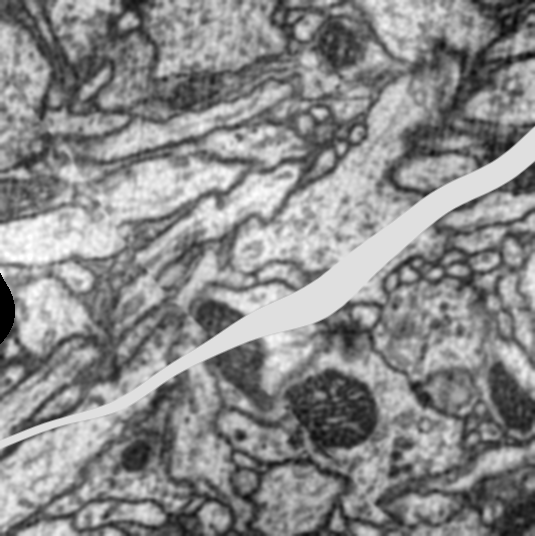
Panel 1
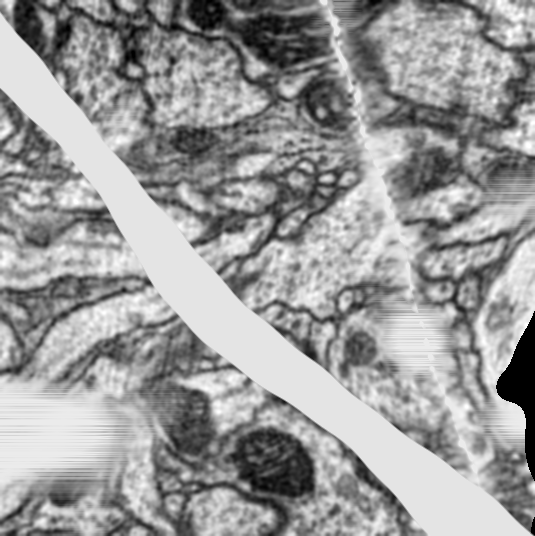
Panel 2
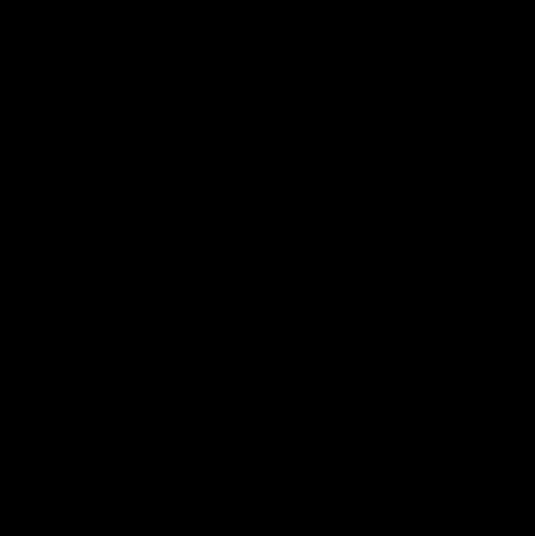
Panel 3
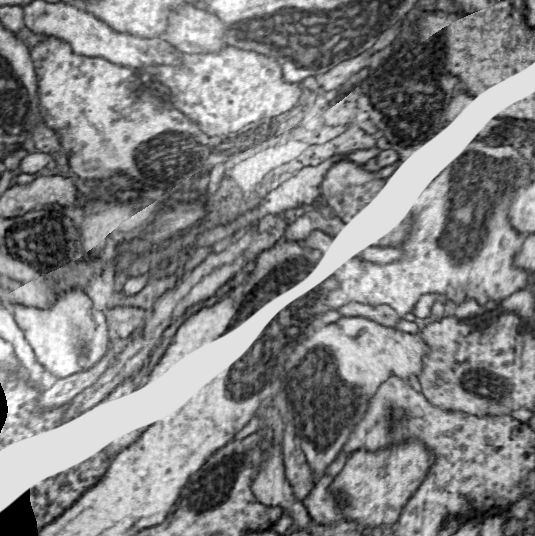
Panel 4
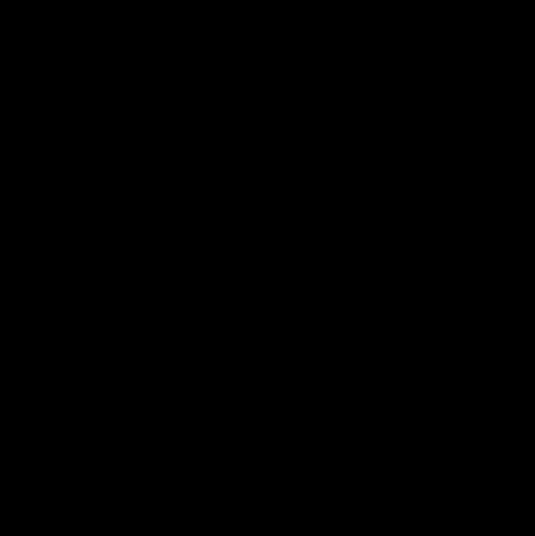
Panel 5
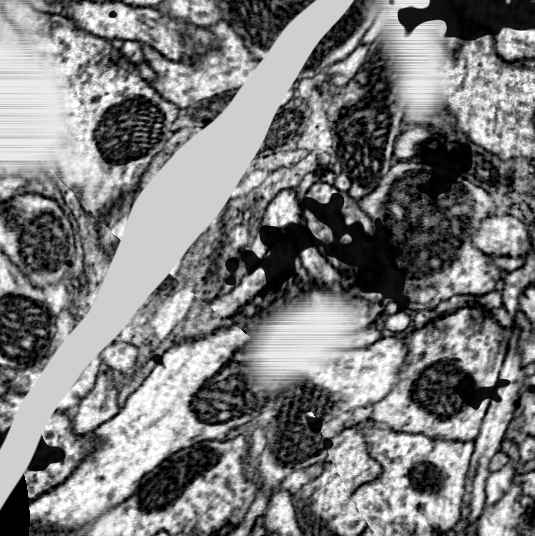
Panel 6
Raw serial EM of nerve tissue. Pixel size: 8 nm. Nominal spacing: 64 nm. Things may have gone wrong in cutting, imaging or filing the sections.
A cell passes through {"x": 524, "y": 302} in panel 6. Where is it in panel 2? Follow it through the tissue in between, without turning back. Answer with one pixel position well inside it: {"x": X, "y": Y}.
{"x": 467, "y": 294}

